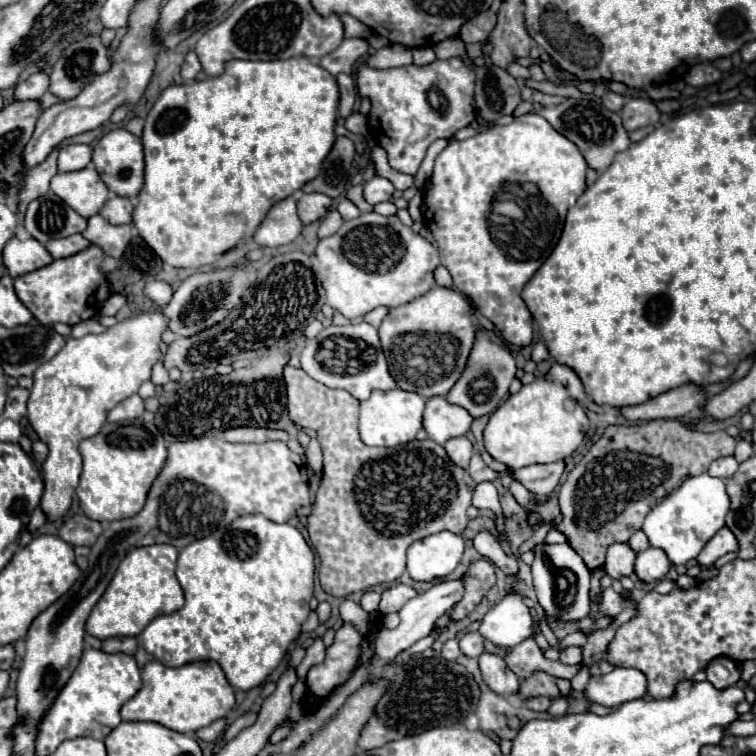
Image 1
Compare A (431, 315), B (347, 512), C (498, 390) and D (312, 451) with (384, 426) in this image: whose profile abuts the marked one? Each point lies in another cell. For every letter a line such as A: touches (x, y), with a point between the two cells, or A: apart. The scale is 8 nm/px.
A: touches (413, 392)
B: touches (375, 445)
C: apart
D: apart

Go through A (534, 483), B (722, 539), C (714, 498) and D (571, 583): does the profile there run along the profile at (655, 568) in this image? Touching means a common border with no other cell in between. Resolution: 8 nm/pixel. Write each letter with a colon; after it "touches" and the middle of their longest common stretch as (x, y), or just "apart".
A: apart
B: apart
C: touches (663, 552)
D: apart

